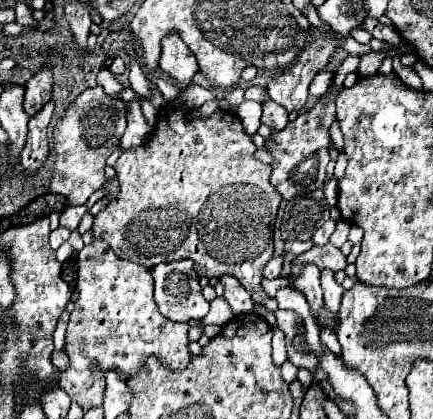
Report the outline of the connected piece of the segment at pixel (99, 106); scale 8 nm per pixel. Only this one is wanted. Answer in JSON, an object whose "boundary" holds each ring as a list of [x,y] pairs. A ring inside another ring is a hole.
{"boundary":[[[93,87],[83,91],[79,99],[59,117],[55,129],[53,129],[53,151],[57,155],[55,161],[55,171],[53,171],[53,181],[51,181],[51,193],[59,193],[67,199],[69,205],[85,205],[89,195],[95,193],[103,181],[105,181],[105,161],[113,153],[113,149],[119,145],[121,135],[125,131],[125,103],[121,99],[105,95],[103,87]]]}

